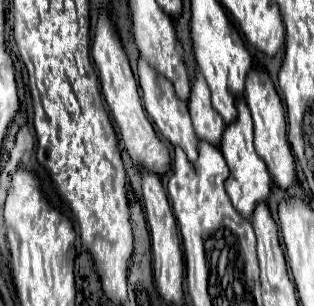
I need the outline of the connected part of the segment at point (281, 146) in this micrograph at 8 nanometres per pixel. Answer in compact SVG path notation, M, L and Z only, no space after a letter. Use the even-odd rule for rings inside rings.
M252 69L246 75L246 93L244 95L246 95L246 103L250 107L252 119L254 119L256 153L264 159L264 163L272 175L272 181L280 189L288 189L296 177L296 163L294 163L294 155L290 151L288 137L286 137L286 117L284 117L282 101L274 89L274 83L270 81L270 77L264 69Z

